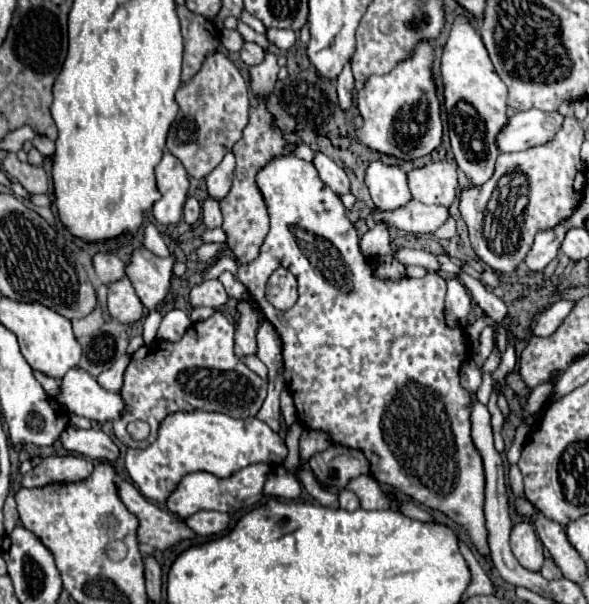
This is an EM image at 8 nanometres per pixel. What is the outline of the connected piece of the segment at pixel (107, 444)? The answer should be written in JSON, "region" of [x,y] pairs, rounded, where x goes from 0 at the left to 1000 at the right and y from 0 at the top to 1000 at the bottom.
{"region":[[[115,709],[105,715],[102,722],[105,735],[112,745],[132,748],[153,762],[166,762],[166,765],[197,765],[204,755],[200,738],[190,732],[190,725],[183,719],[177,719],[173,712],[136,712],[136,709]]]}

